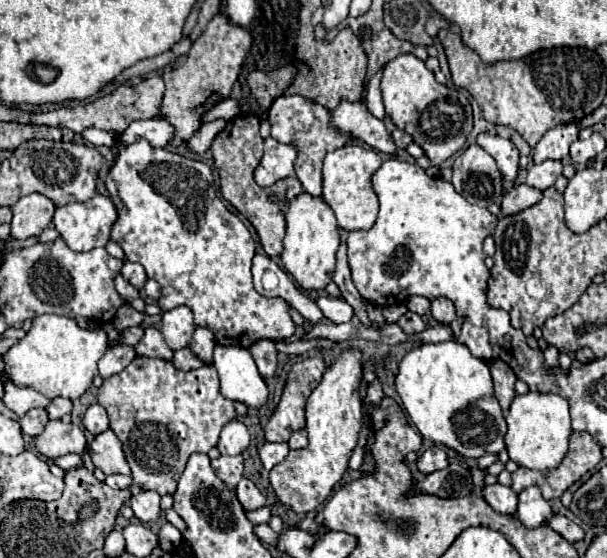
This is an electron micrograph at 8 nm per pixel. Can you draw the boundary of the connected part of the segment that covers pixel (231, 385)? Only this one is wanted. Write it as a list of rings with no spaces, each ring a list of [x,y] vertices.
[[[216,345],[212,365],[218,371],[220,393],[226,399],[240,401],[248,407],[260,407],[266,403],[268,387],[248,349]]]

